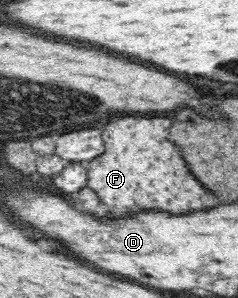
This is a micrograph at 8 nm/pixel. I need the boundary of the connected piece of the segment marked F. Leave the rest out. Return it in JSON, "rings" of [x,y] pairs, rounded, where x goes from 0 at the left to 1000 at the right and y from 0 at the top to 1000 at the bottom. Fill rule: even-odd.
{"rings":[[[466,393],[433,426],[450,500],[357,554],[370,621],[450,681],[475,728],[592,701],[786,715],[920,688],[920,668],[803,587],[752,493],[702,466],[710,426],[702,393]]]}

